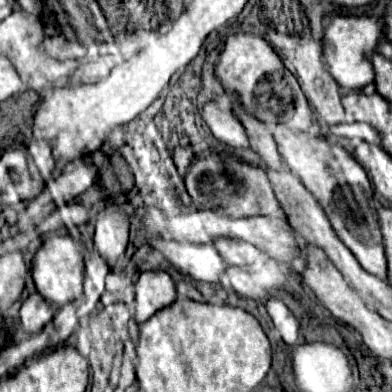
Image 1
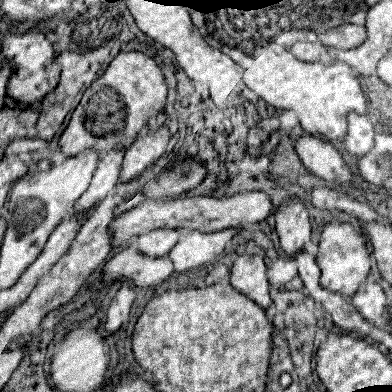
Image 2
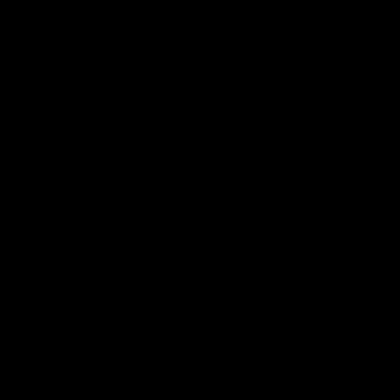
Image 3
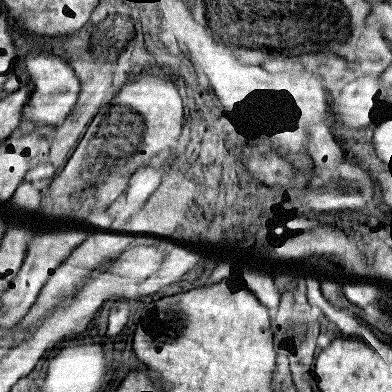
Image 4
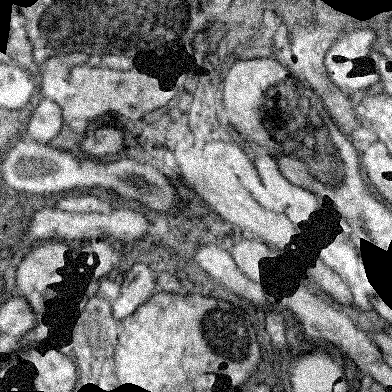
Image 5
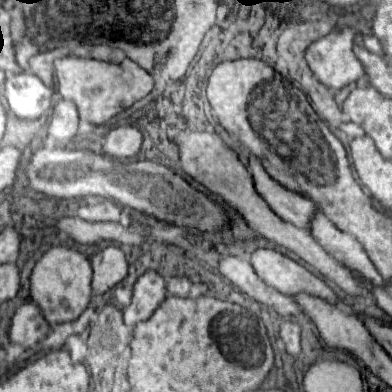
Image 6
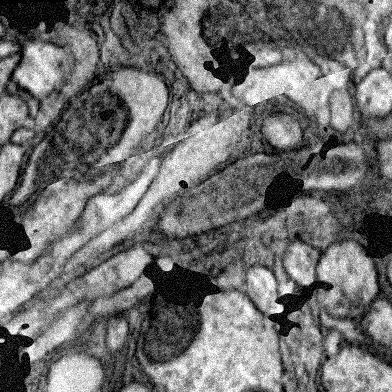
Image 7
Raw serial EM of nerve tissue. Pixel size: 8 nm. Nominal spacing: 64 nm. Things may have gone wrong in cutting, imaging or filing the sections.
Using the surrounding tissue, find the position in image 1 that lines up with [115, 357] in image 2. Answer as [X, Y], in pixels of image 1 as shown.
[288, 372]

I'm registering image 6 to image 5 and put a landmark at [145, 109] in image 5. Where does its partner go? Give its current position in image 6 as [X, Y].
[132, 104]

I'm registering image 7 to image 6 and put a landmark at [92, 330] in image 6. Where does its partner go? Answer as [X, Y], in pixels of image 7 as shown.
[316, 324]

